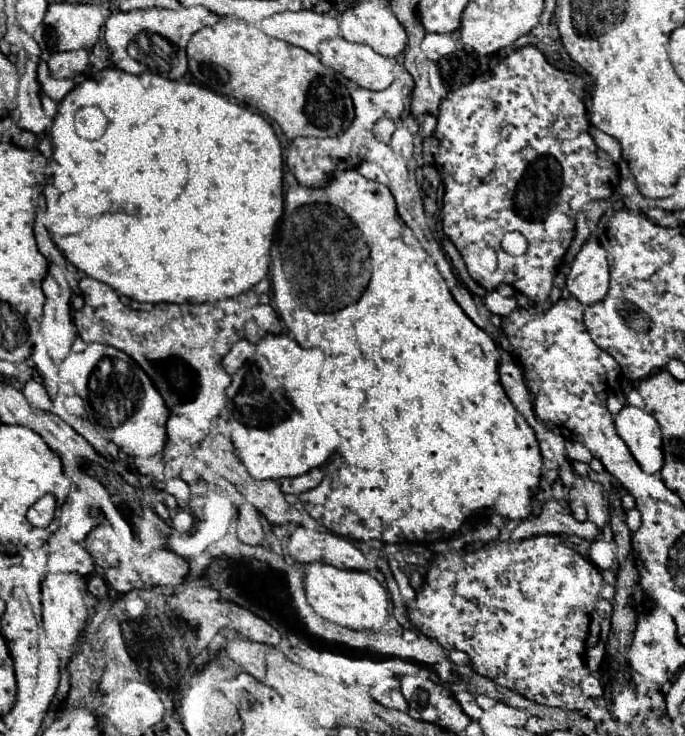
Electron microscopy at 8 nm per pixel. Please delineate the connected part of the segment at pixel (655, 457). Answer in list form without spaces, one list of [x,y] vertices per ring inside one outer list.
[[[626,404],[614,416],[614,428],[640,468],[646,474],[656,474],[662,466],[660,426],[656,418],[640,408],[632,408]]]

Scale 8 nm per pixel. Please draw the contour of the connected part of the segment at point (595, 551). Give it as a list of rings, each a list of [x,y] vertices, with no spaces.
[[[594,540],[590,544],[588,550],[588,558],[594,566],[598,566],[600,570],[606,570],[612,566],[614,562],[614,546],[610,542],[602,542],[602,540]]]

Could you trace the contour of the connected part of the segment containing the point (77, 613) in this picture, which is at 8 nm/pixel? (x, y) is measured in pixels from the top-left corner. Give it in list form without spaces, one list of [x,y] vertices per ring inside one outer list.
[[[72,572],[66,574],[48,574],[42,582],[42,626],[46,632],[46,642],[52,650],[70,648],[76,640],[86,618],[86,604],[78,590],[78,578]]]

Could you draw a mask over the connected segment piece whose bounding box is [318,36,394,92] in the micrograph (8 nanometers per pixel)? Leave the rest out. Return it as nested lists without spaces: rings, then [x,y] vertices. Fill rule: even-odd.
[[[338,36],[320,42],[318,54],[326,66],[344,74],[348,80],[354,80],[362,88],[376,92],[392,82],[392,60],[374,52],[368,44],[346,42]]]

